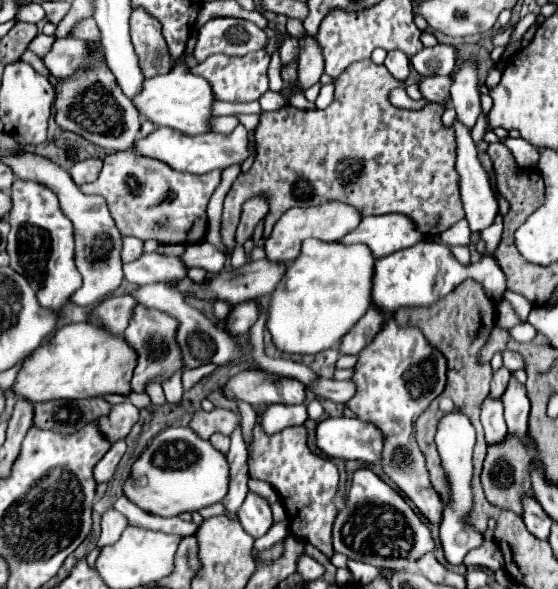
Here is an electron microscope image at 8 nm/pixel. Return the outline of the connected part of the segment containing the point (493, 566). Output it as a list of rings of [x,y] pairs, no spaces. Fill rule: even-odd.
[[[485,540],[481,548],[471,550],[469,552],[469,562],[465,562],[467,566],[483,566],[489,570],[497,570],[503,566],[503,554],[497,546],[495,540]]]

